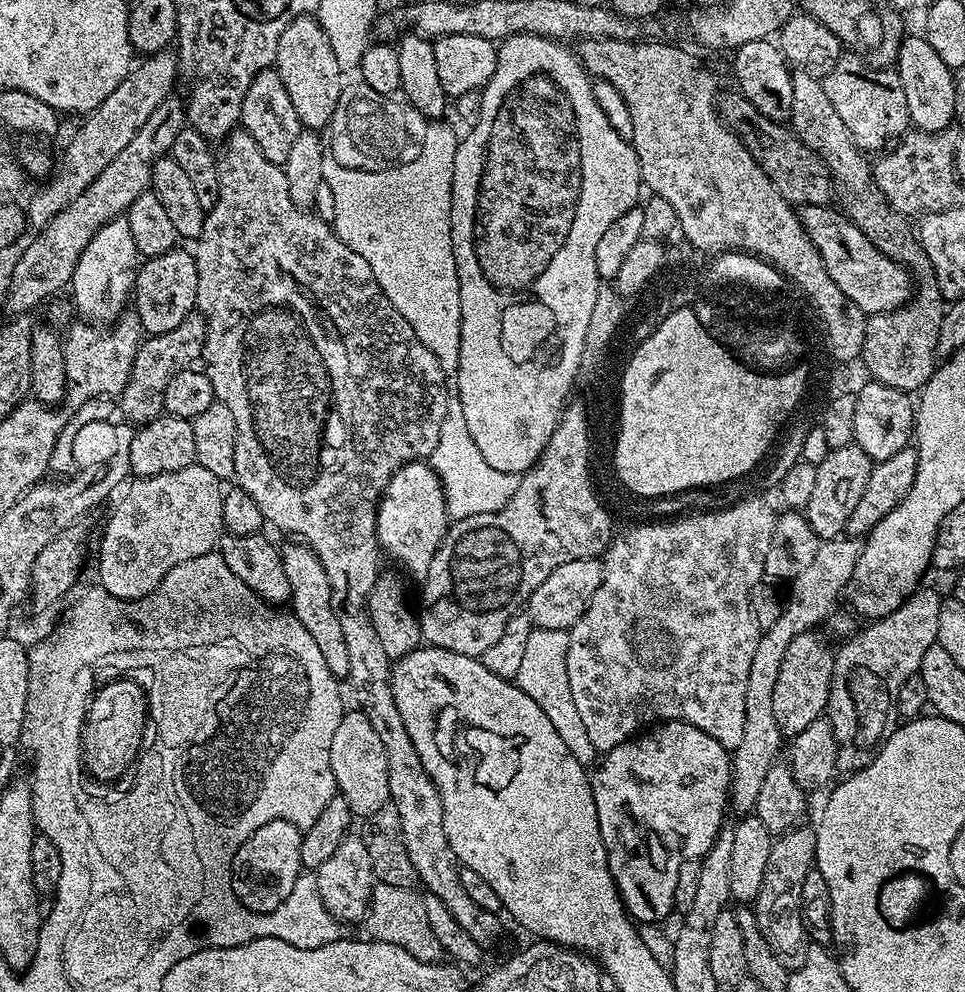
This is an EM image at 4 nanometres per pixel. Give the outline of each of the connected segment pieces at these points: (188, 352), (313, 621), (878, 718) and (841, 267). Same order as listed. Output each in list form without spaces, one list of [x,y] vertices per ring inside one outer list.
[[[194,310],[189,316],[182,318],[182,322],[174,326],[174,330],[166,330],[166,334],[148,336],[140,341],[140,348],[134,354],[130,378],[118,397],[119,415],[121,412],[124,415],[121,417],[127,423],[133,426],[149,424],[165,415],[166,385],[170,383],[170,378],[174,378],[174,374],[193,367],[203,357],[207,333],[204,317]]]
[[[288,542],[280,548],[282,566],[286,570],[286,578],[290,581],[291,615],[295,616],[318,645],[322,659],[326,662],[326,670],[337,678],[347,678],[350,674],[350,658],[346,647],[346,637],[342,631],[342,622],[338,606],[332,600],[330,578],[326,578],[326,570],[322,570],[322,562],[312,553],[311,548],[303,542]]]
[[[921,586],[894,610],[894,614],[865,623],[860,633],[849,635],[841,643],[845,644],[835,649],[836,665],[832,671],[826,718],[834,730],[837,765],[845,773],[865,768],[880,752],[884,741],[896,731],[896,699],[900,696],[900,687],[919,673],[922,657],[936,643],[941,599],[941,593]]]
[[[801,204],[798,215],[806,234],[810,234],[810,242],[820,252],[822,266],[826,266],[830,278],[838,285],[838,290],[854,302],[865,314],[892,312],[908,303],[913,291],[914,281],[903,263],[892,260],[843,211],[835,207],[828,208],[824,204]]]

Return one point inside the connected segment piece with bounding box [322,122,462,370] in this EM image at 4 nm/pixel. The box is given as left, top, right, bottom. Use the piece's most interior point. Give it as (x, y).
(399, 220)

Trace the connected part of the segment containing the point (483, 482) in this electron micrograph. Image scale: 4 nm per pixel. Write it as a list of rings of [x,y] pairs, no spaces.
[[[452,394],[448,397],[446,418],[442,422],[442,431],[438,434],[438,446],[434,446],[430,457],[433,470],[444,488],[444,501],[448,515],[453,521],[465,520],[476,514],[490,514],[502,510],[520,484],[520,476],[515,472],[494,470],[478,450],[470,430],[466,430],[466,414],[462,414],[460,397]]]

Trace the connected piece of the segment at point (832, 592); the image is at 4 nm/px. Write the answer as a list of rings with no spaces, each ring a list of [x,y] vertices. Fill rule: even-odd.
[[[837,538],[825,540],[818,546],[818,554],[814,554],[814,559],[806,565],[806,570],[798,574],[790,582],[792,588],[786,592],[784,609],[782,614],[778,614],[778,622],[774,626],[763,629],[760,633],[760,640],[754,646],[754,658],[750,661],[750,674],[746,677],[746,722],[742,722],[742,743],[731,753],[732,762],[732,783],[730,785],[730,808],[731,811],[748,814],[753,811],[758,802],[758,793],[762,787],[762,781],[766,778],[766,773],[770,771],[770,766],[777,763],[780,752],[782,737],[778,730],[778,722],[774,719],[774,686],[778,682],[778,670],[782,667],[782,658],[786,658],[786,646],[798,638],[798,634],[813,631],[816,624],[823,625],[833,612],[837,611],[839,602],[845,595],[850,578],[854,574],[854,562],[858,562],[861,541],[856,538]]]

